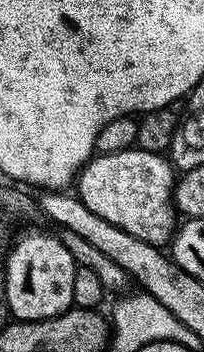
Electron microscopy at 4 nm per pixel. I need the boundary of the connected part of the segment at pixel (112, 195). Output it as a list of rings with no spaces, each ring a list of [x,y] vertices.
[[[132,148],[112,154],[96,153],[79,172],[77,197],[97,212],[101,220],[109,220],[117,228],[146,242],[170,243],[177,230],[177,211],[172,203],[172,191],[177,181],[176,171],[163,154]]]

